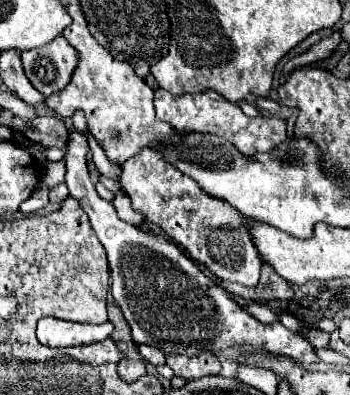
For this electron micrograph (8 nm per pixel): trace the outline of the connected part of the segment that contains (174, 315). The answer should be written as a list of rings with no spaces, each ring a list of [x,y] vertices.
[[[71,131],[71,137],[67,139],[67,153],[63,157],[67,167],[65,185],[69,187],[71,197],[75,197],[89,215],[91,225],[107,251],[113,277],[111,293],[131,325],[135,343],[151,345],[163,353],[189,357],[199,355],[201,351],[215,353],[225,347],[253,347],[273,355],[287,355],[299,363],[319,361],[315,347],[303,335],[289,331],[281,323],[263,325],[255,317],[247,315],[247,311],[241,309],[221,287],[217,287],[193,259],[183,255],[177,245],[121,221],[113,203],[103,201],[89,179],[85,161],[87,149],[87,137],[79,131]]]

